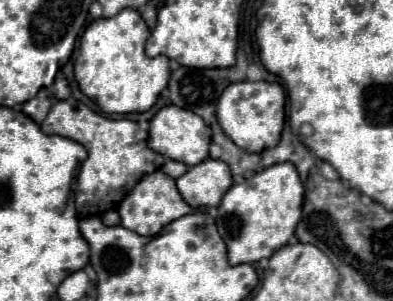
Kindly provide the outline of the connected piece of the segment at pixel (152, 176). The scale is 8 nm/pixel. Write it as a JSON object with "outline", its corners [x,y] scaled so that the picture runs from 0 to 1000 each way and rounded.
{"outline":[[[410,561],[369,581],[308,668],[303,681],[303,714],[308,714],[308,748],[354,774],[354,781],[399,781],[420,748],[430,748],[435,734],[481,714],[491,701],[491,688],[481,688],[466,654],[455,648],[450,621],[445,621],[445,595],[420,581]]]}

